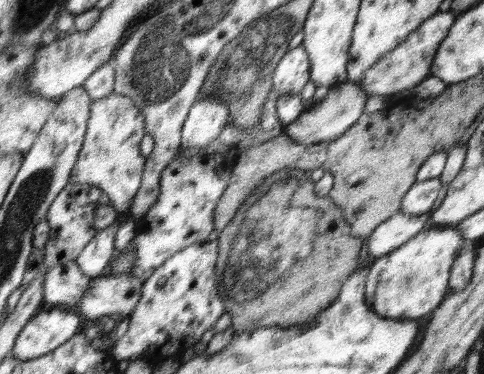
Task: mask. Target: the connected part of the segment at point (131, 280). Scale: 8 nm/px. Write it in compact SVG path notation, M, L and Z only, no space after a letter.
M131 273L93 278L91 288L77 303L78 311L94 321L105 315L129 317L140 301L143 282Z

